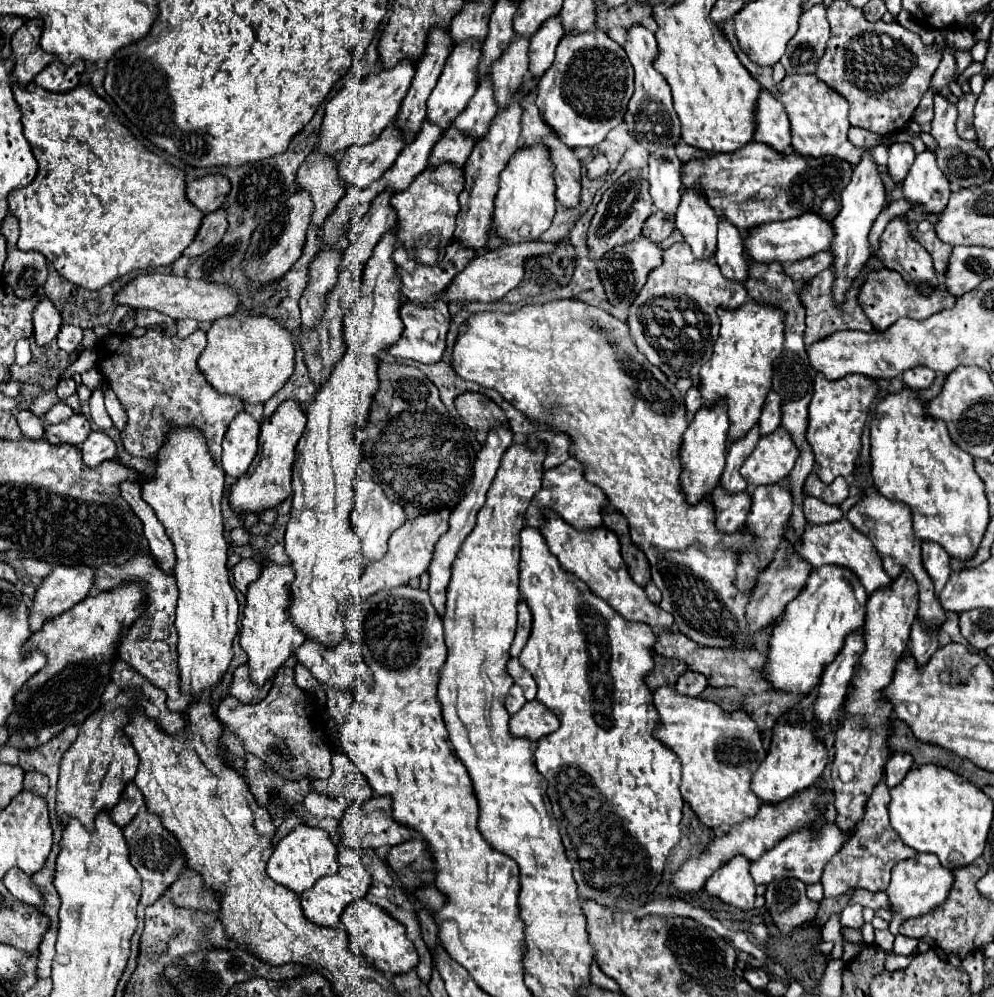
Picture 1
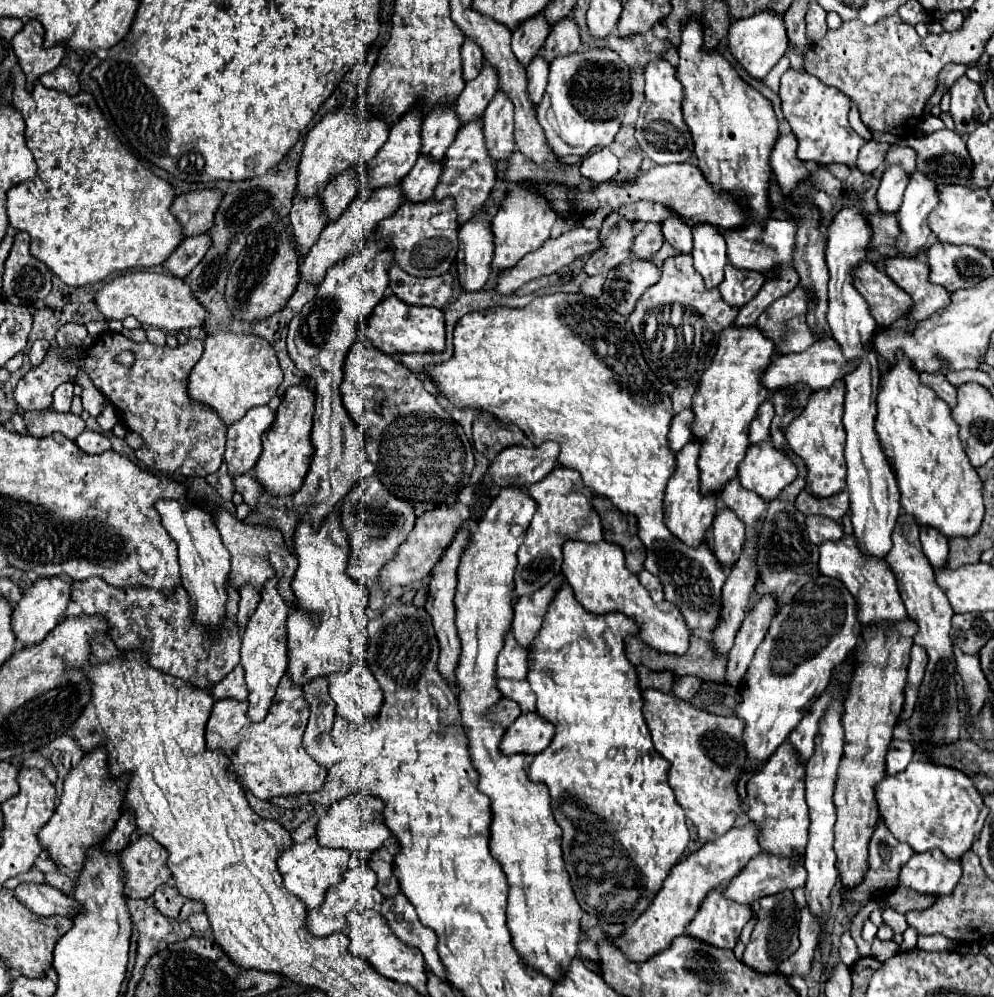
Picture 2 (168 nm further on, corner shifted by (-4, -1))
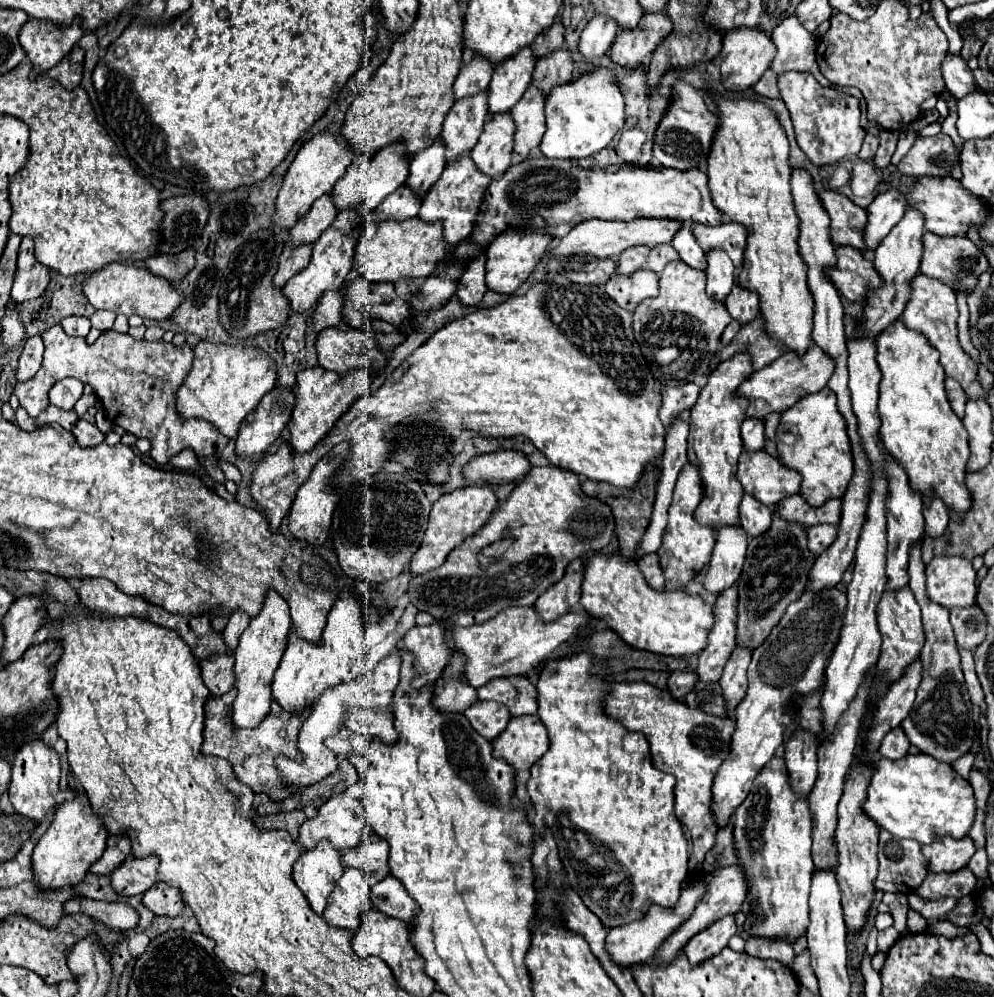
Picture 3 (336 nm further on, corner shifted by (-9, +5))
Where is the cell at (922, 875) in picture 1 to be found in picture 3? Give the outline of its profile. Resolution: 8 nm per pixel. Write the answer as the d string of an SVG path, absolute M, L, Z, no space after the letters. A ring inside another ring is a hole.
M941 837L931 845L921 847L923 857L927 859L927 869L933 873L953 873L967 867L969 859L975 853L975 845L971 837L953 839Z

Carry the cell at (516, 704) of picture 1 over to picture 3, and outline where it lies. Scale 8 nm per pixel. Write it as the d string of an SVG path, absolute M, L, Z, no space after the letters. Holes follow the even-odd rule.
M477 701L475 705L471 705L471 709L465 711L465 715L471 721L473 729L489 741L493 741L511 719L507 707L499 705L497 701Z

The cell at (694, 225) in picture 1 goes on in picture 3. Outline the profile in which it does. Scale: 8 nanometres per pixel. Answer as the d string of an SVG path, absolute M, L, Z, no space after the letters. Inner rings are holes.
M723 249L705 253L707 257L707 295L723 301L735 285L735 267Z

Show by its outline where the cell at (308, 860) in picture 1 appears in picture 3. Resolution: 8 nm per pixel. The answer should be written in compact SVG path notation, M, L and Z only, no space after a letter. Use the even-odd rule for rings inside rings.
M319 841L315 849L305 851L293 865L293 881L307 897L311 909L321 915L331 889L343 875L341 853L329 843Z

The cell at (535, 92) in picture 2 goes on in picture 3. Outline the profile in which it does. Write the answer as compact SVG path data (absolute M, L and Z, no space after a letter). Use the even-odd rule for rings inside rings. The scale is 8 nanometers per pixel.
M529 85L527 93L523 93L515 109L511 109L511 115L515 117L517 125L515 151L523 157L527 157L529 151L541 143L545 131L543 105L545 105L545 93L535 85Z

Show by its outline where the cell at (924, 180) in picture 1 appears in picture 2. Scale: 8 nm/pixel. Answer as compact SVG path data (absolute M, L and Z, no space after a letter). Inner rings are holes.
M914 171L904 193L904 203L898 211L898 255L916 257L918 251L928 245L932 233L928 227L928 213L934 209L934 205L938 205L936 185L920 171Z

